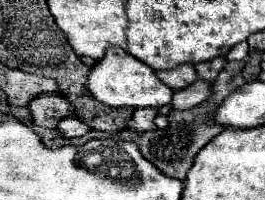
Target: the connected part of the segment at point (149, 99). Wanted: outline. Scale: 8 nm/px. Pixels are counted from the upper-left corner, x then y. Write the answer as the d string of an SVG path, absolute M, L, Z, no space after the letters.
M107 48L105 58L91 68L91 76L87 82L89 82L91 94L99 102L107 106L115 106L115 108L119 106L161 108L169 104L173 96L173 90L167 84L163 84L147 64L143 64L141 60L135 60L135 56L127 54L123 48Z

